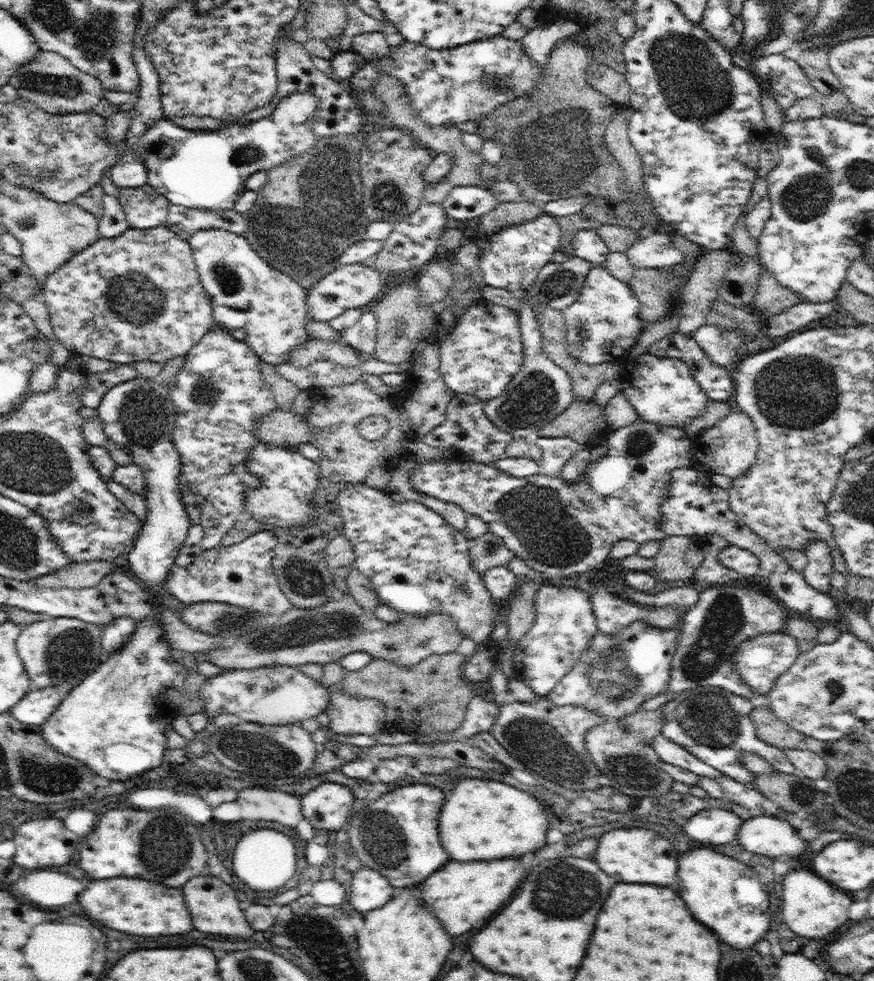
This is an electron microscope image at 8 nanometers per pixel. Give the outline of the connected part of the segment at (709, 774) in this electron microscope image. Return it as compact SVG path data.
M662 735L654 738L651 745L662 761L688 770L691 773L696 774L699 778L702 776L706 778L720 778L724 776L724 774L720 773L713 766L696 758L691 752L688 752L679 744L668 740L668 738L665 738Z

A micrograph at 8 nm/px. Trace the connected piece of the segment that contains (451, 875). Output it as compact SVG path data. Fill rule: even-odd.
M506 858L498 862L452 862L448 861L426 880L418 884L421 888L421 899L424 904L434 910L440 922L452 936L464 934L472 928L474 922L492 916L494 912L502 910L506 902L510 902L510 894L522 882L524 868L522 860Z

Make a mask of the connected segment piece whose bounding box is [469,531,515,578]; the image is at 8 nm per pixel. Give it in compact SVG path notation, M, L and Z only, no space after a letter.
M488 531L486 534L473 539L470 543L469 554L472 566L483 574L494 566L506 565L515 554L502 542L502 538Z

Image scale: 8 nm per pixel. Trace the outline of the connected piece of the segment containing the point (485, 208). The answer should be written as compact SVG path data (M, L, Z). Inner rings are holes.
M470 185L455 186L441 203L452 223L481 217L497 204L488 188Z

